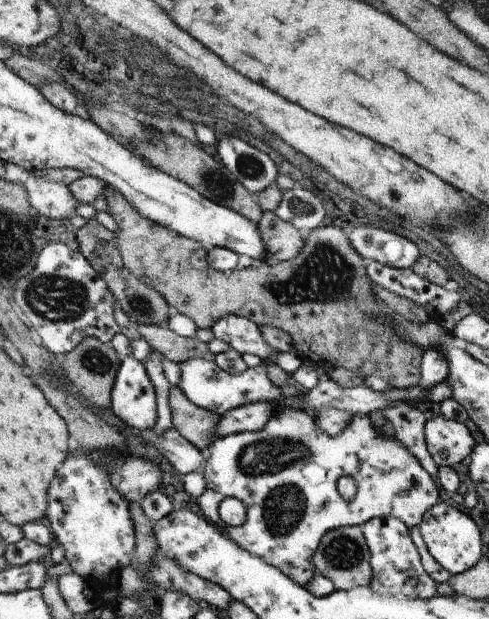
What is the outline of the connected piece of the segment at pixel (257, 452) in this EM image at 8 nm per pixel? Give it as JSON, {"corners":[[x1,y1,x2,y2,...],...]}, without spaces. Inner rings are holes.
{"corners":[[204,358,191,359,180,364,179,388,200,408,222,415,253,402,279,402,277,414,268,420,264,428,229,434,210,444,205,472,202,474,206,480,206,490,196,502,204,516,228,534,228,538,239,544,240,548,258,556,268,566,278,567,296,583,307,587,308,582,315,577,313,557,328,532,348,526,362,526,374,518,389,515,402,519,408,528,417,527,423,522,423,515,438,503,437,484,434,484,432,476,395,438,382,437,372,427,368,415,353,415,352,421,337,436,326,435,315,424,316,412,308,405,295,402,295,397,301,395,296,387,289,384,276,386,270,381,267,374,267,366,270,364,268,360,263,360,262,365,247,368,238,375,228,375,218,368,214,360,208,361],[342,476,352,477,358,489,351,501,344,500,338,492,337,483],[228,496,238,498,244,505,246,519,242,525,226,525,218,515,220,502]]}

